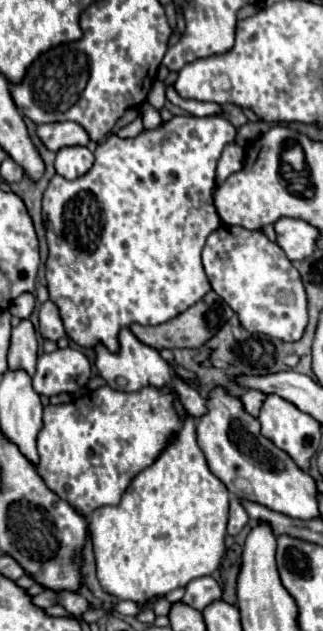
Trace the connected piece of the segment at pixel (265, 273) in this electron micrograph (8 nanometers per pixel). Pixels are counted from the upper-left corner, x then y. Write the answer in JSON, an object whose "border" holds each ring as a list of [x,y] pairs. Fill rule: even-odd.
{"border":[[[221,224],[207,238],[203,248],[203,268],[211,288],[237,312],[245,330],[285,342],[301,338],[307,326],[307,296],[301,276],[287,260],[285,252],[261,230]]]}

